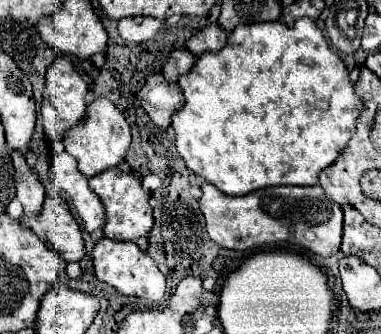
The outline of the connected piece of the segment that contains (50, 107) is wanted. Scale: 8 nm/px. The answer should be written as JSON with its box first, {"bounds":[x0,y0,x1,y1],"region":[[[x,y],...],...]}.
{"bounds":[42,56,88,140],"region":[[[56,56],[56,60],[50,64],[46,72],[46,90],[44,90],[44,102],[42,102],[42,120],[44,120],[44,132],[52,140],[62,140],[66,130],[72,128],[86,110],[86,92],[88,84],[78,72],[78,68],[72,64],[66,56]]]}

